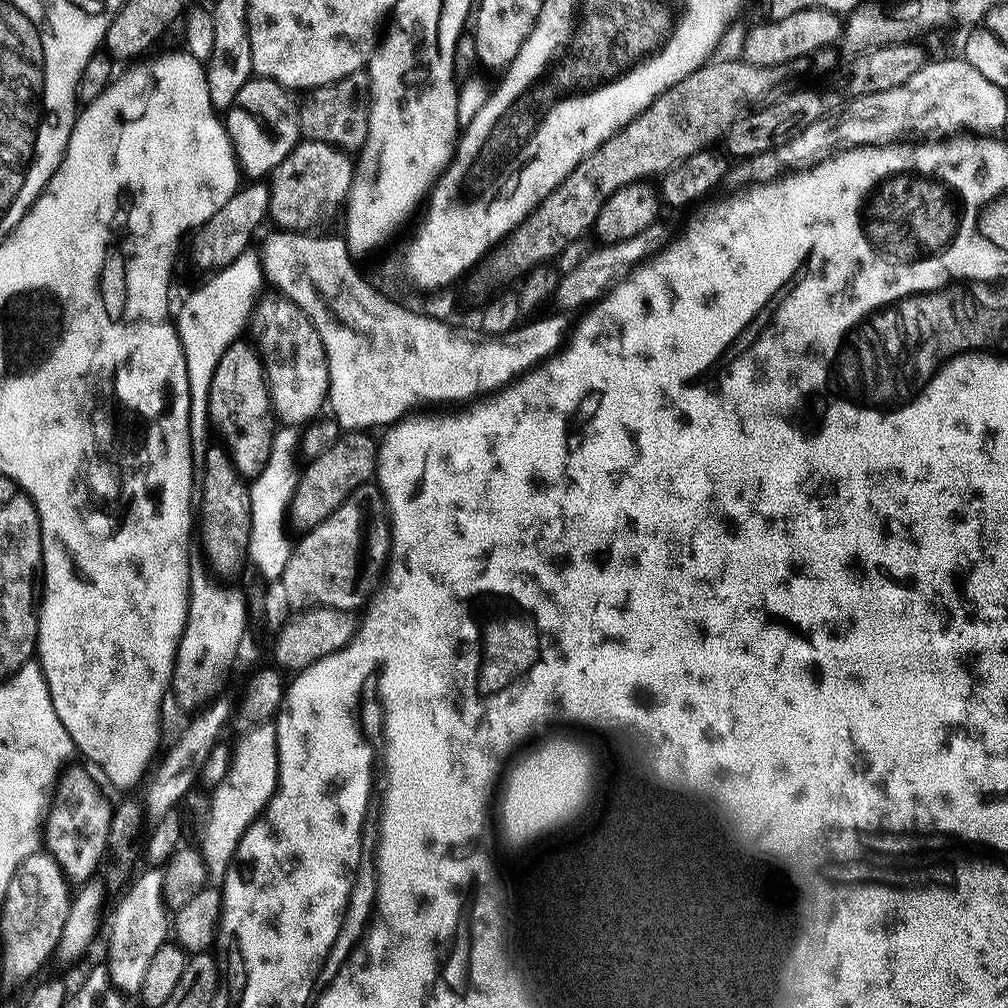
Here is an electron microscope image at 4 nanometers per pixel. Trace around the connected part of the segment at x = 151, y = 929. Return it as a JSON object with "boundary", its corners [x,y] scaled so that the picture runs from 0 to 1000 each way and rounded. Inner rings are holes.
{"boundary":[[[147,859],[144,862],[143,866],[140,864],[122,882],[122,885],[124,884],[123,890],[116,895],[115,902],[111,905],[111,914],[107,917],[107,953],[105,953],[107,968],[110,979],[114,983],[124,986],[138,985],[141,974],[145,970],[145,961],[148,960],[149,953],[152,952],[153,946],[157,946],[157,942],[169,929],[169,905],[163,896],[161,883],[163,866],[155,859]]]}

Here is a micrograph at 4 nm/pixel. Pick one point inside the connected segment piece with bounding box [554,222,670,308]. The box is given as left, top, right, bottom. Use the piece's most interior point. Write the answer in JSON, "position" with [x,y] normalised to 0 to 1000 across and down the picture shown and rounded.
{"position":[601,264]}

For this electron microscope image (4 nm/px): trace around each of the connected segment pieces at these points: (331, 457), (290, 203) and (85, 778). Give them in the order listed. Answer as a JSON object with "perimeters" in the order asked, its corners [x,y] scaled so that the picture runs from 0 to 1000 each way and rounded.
{"perimeters":[[[[361,427],[346,428],[333,440],[309,453],[306,461],[301,461],[288,505],[288,514],[293,523],[295,520],[298,526],[305,526],[315,522],[347,495],[352,484],[359,483],[365,475],[368,477],[372,473],[375,440],[365,433],[368,432]]],[[[305,137],[299,138],[284,157],[268,172],[268,204],[266,213],[269,221],[278,228],[306,230],[324,210],[340,203],[345,197],[349,184],[351,159],[342,148],[333,147],[323,141]]],[[[86,761],[70,762],[58,776],[42,831],[46,844],[60,857],[68,874],[86,875],[96,868],[104,852],[112,799],[107,798],[102,784],[95,779],[96,771],[91,771]]]]}

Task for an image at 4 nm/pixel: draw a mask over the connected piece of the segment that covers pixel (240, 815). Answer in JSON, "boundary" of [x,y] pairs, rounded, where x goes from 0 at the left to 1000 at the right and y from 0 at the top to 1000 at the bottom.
{"boundary":[[[275,743],[270,746],[269,758],[270,761],[266,762],[234,762],[234,770],[230,770],[230,782],[213,779],[209,787],[210,799],[207,804],[206,818],[203,820],[202,829],[196,834],[198,846],[204,855],[207,878],[221,878],[222,868],[230,858],[240,827],[244,827],[247,819],[260,809],[262,801],[274,786],[274,773],[278,763]]]}

